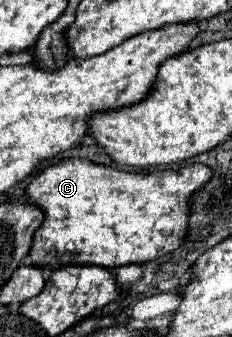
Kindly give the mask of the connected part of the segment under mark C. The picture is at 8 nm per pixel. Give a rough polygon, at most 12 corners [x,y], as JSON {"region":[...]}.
{"region":[[204,164],[42,170],[28,264],[118,268],[174,252]]}

